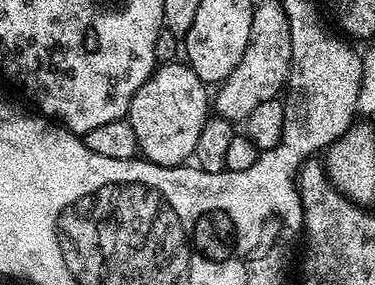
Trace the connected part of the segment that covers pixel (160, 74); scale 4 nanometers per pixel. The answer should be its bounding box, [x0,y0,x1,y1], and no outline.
[128,63,208,168]

